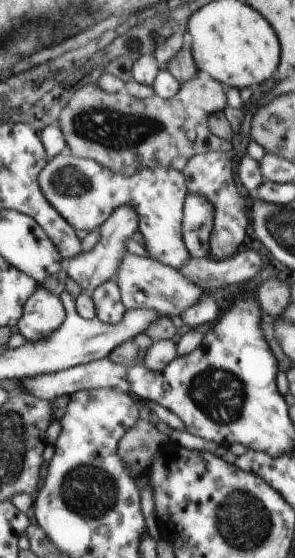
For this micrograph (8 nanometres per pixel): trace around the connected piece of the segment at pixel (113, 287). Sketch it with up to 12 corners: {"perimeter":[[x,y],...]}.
{"perimeter":[[113,278],[92,292],[96,317],[121,322],[125,310]]}

